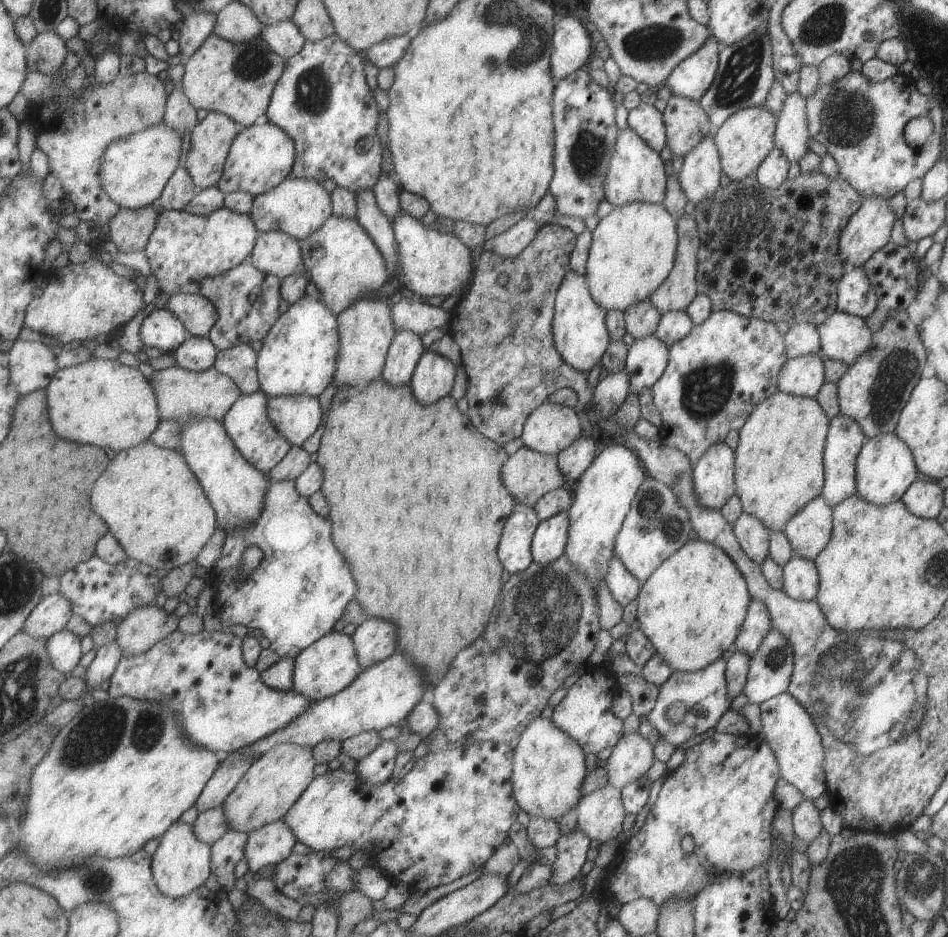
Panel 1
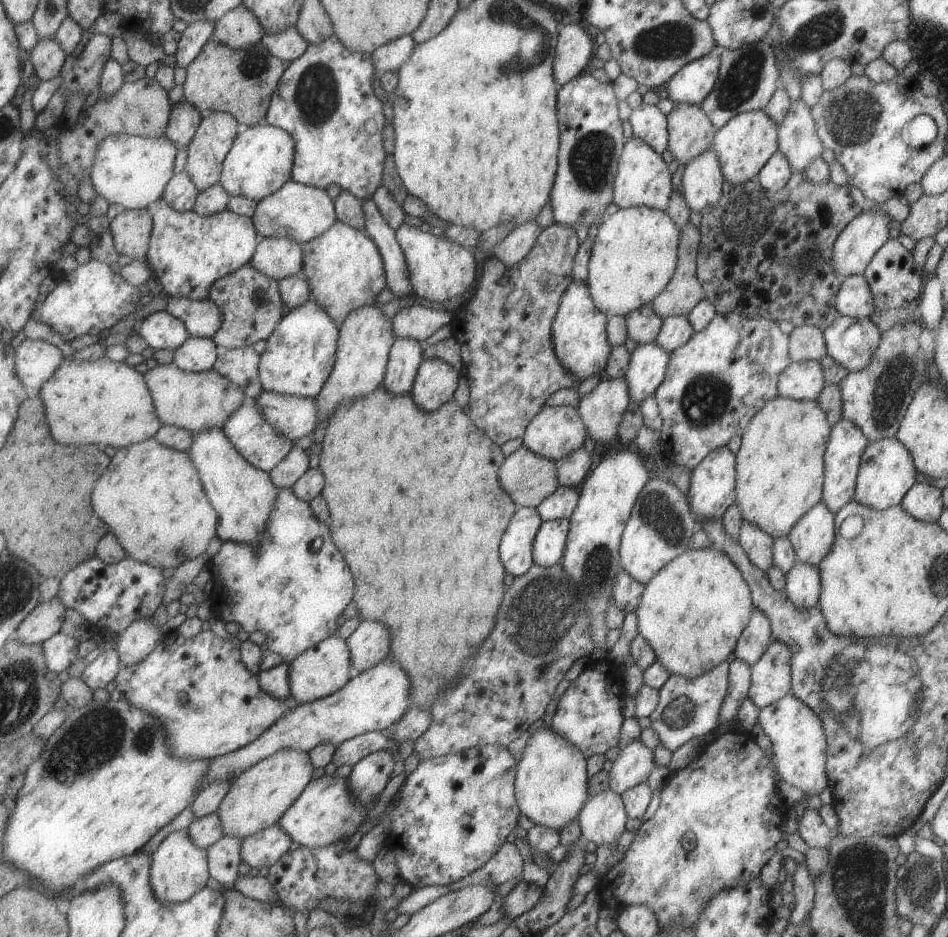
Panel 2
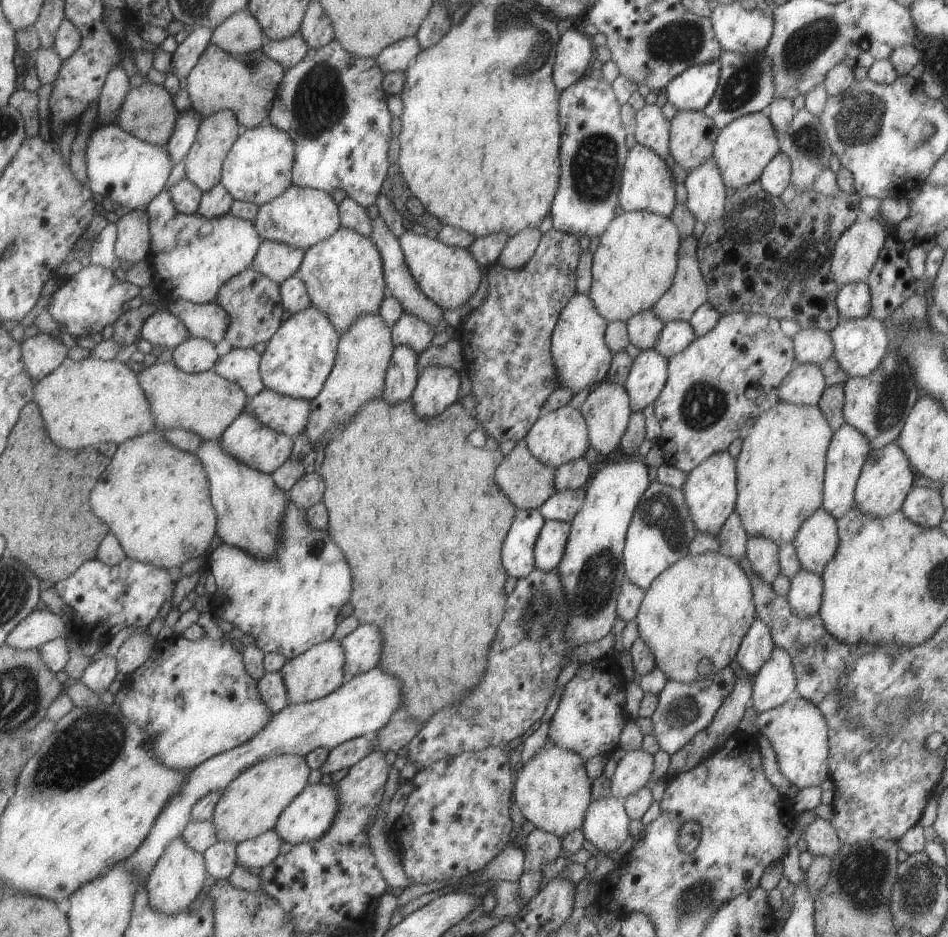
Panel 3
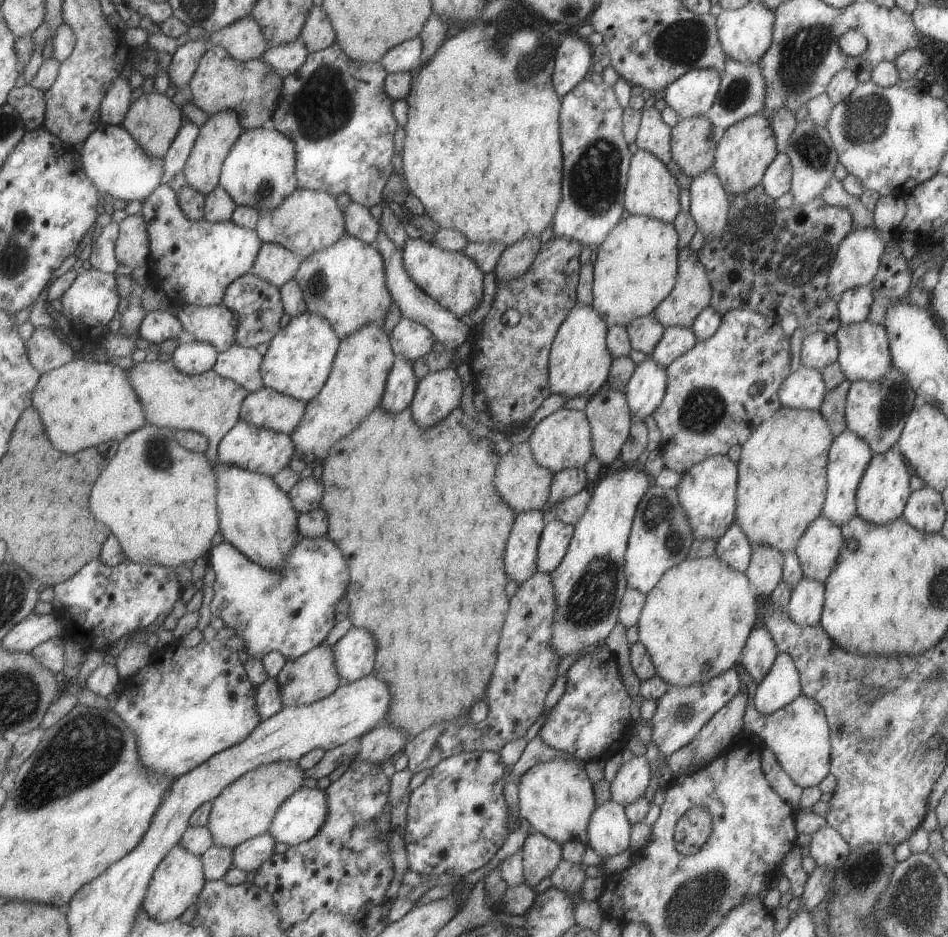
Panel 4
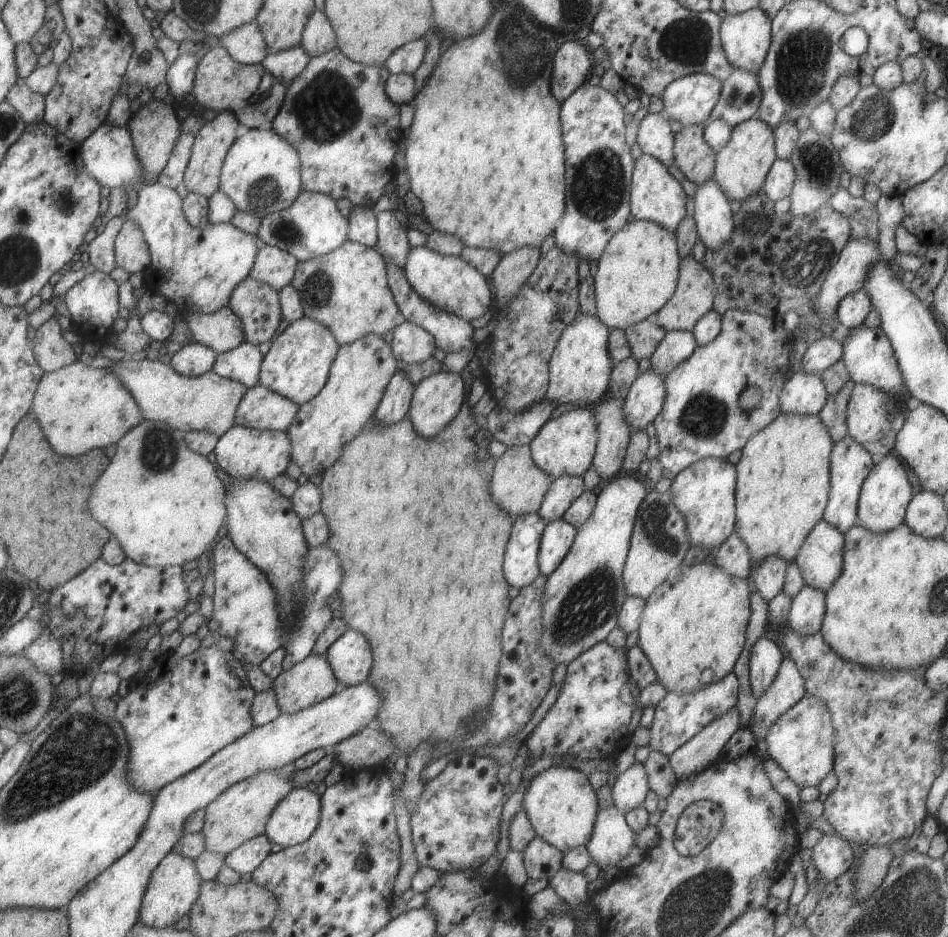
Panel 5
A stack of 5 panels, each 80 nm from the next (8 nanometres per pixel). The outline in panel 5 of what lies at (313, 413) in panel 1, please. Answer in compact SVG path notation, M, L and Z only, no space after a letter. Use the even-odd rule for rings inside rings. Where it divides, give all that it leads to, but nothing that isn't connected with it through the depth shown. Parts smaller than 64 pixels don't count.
M266 386L247 388L236 409L235 425L259 430L285 431L292 423L298 404L283 398Z

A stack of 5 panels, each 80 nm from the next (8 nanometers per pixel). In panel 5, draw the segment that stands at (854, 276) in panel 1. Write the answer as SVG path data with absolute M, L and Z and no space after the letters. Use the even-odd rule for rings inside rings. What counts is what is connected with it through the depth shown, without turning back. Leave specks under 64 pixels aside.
M859 289L857 292L845 295L837 305L837 320L849 330L863 326L864 318L872 309L869 295Z

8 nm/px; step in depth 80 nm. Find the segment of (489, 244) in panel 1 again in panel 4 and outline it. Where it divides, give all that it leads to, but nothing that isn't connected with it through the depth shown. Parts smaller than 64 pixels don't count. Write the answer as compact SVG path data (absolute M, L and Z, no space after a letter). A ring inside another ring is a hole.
M524 237L510 247L505 247L493 270L495 280L506 283L525 274L539 249L540 243L537 237Z

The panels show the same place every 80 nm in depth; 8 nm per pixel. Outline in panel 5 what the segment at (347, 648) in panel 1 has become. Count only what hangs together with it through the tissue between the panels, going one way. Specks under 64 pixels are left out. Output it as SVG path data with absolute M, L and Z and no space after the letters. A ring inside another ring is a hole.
M309 654L287 670L282 669L272 680L271 690L275 695L280 714L291 714L321 702L334 693L335 686L337 686L337 680L333 676L331 668L329 668L325 654Z

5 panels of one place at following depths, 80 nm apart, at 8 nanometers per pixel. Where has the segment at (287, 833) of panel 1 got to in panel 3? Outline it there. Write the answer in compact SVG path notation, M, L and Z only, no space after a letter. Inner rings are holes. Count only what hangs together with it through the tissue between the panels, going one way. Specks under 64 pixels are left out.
M273 829L235 845L236 864L245 868L261 868L279 854L282 840Z

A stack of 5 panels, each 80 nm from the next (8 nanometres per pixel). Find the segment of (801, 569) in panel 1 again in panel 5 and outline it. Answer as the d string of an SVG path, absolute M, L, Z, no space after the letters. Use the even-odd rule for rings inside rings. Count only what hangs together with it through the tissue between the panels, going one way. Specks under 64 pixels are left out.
M804 584L790 600L786 624L799 635L815 634L820 630L825 609L824 592Z

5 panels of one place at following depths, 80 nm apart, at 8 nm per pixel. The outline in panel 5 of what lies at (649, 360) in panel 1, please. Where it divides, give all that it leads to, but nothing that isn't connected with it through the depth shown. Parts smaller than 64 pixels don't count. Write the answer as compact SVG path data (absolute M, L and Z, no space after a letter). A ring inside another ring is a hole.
M650 368L643 374L639 373L631 384L622 404L622 415L631 431L643 431L644 428L661 412L664 401L664 378Z

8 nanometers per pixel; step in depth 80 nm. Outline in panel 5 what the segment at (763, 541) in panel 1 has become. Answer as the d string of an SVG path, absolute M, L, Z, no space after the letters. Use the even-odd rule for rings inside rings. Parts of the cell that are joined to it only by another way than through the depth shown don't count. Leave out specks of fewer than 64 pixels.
M771 555L751 568L749 577L753 579L755 588L763 600L771 600L782 591L787 565L786 560Z

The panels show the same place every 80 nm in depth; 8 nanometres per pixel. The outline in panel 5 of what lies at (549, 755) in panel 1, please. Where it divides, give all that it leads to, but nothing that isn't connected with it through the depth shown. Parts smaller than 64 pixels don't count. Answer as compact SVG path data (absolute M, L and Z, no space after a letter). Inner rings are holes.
M569 766L549 767L533 777L525 788L521 808L526 812L534 833L564 853L589 842L598 811L596 792L581 771Z

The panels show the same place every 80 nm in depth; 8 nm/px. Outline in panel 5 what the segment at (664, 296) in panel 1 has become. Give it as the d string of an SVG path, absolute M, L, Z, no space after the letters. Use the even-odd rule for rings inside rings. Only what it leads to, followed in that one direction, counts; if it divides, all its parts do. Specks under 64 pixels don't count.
M692 255L683 257L680 259L678 266L678 281L676 289L671 295L671 298L665 302L665 304L652 316L653 322L662 328L665 332L667 331L692 331L693 325L701 318L707 311L710 311L713 306L714 294L716 293L717 287L714 285L711 273L699 262L696 262Z

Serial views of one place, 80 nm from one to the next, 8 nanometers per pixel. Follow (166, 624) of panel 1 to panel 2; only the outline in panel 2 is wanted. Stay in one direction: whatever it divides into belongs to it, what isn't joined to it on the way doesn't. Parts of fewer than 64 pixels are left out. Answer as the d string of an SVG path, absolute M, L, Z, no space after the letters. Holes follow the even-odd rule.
M150 619L135 621L124 633L119 635L117 652L123 667L130 667L143 662L163 641L161 627L155 626Z

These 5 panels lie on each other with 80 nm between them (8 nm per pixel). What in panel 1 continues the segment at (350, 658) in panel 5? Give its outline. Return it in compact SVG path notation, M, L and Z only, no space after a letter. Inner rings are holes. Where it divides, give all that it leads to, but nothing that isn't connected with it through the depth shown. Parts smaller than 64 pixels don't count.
M369 617L355 627L350 637L361 670L396 652L395 628L385 620Z

